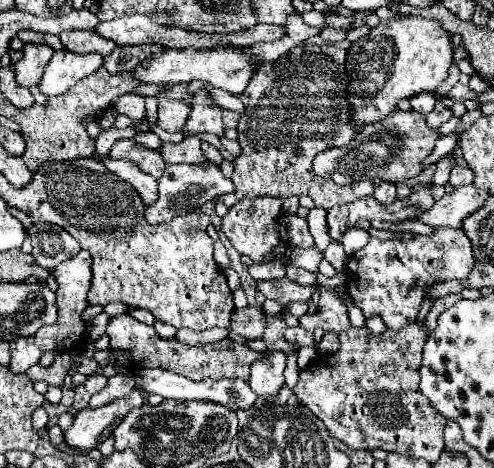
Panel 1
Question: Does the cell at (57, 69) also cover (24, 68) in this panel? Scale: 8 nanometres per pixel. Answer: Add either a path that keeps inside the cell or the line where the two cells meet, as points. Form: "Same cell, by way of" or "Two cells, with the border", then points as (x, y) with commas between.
Two cells, with the border (37, 85), (39, 84), (41, 77), (43, 76), (45, 67), (49, 64), (51, 57), (53, 57), (53, 55), (56, 52)

